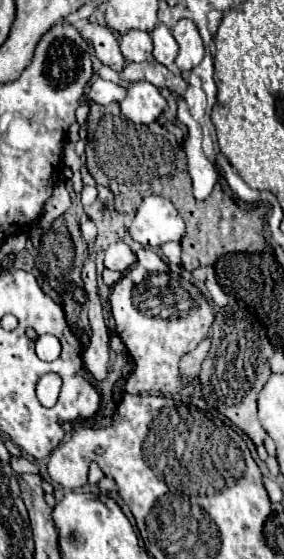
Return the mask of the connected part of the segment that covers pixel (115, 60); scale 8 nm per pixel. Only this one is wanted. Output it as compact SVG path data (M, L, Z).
M84 23L80 27L80 33L82 37L86 37L86 41L90 41L94 55L100 59L102 65L108 65L114 71L124 69L124 57L120 53L118 39L110 27L104 27L98 23Z

